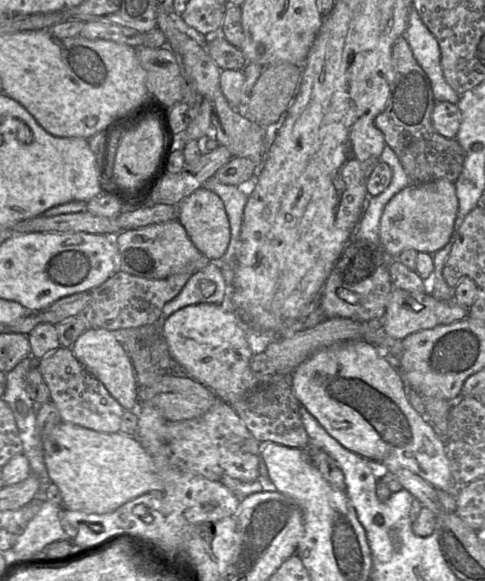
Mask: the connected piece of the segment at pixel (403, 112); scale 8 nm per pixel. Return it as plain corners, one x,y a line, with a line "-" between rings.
405,35
392,46
394,80
386,108
375,118
375,126
383,133
385,142
396,153
412,183
428,183
446,179
455,184
465,160
465,151
457,140
440,135
433,126
435,99
431,82
415,59

